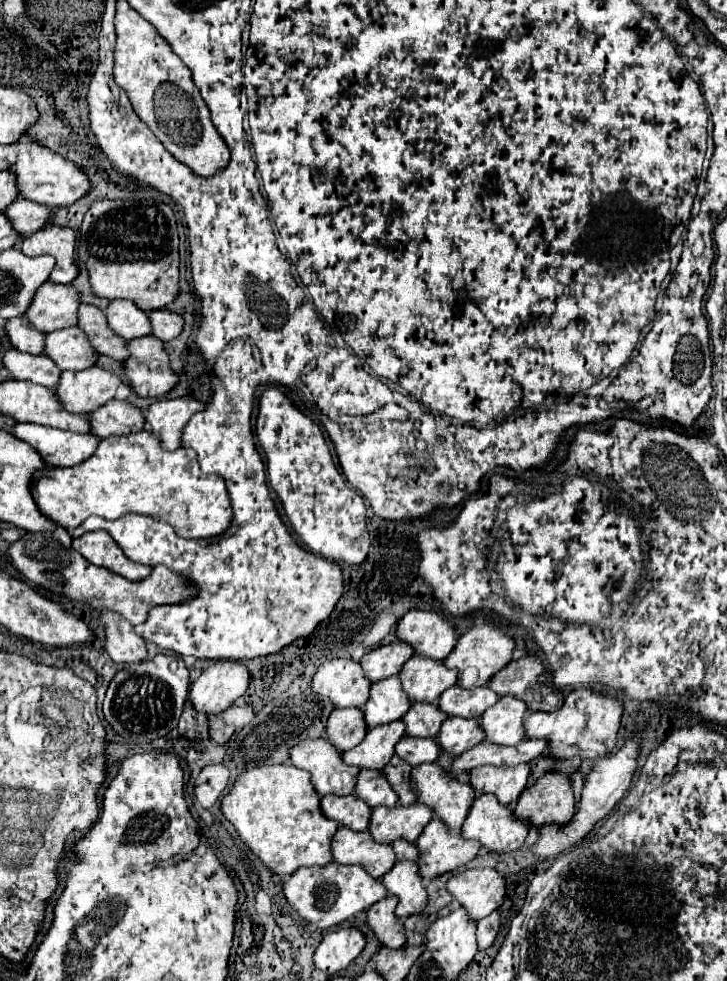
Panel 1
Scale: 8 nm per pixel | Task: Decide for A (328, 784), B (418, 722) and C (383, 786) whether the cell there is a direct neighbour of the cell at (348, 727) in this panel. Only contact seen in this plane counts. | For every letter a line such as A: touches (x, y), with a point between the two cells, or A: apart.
A: touches (334, 745)
B: apart
C: apart

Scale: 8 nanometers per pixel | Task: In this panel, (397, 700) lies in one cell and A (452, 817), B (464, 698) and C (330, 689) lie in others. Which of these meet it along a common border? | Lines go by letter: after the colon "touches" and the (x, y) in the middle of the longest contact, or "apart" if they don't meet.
A: apart
B: apart
C: touches (369, 695)

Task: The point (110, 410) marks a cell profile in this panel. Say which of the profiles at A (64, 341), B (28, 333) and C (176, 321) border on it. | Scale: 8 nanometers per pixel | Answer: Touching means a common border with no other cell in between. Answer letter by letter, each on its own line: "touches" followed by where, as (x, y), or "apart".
A: apart
B: apart
C: apart

